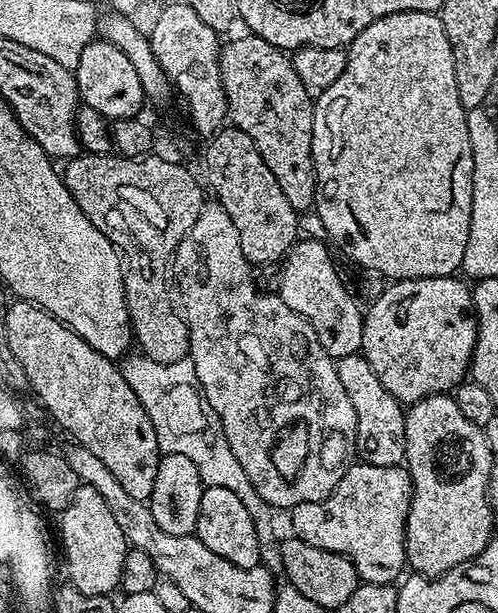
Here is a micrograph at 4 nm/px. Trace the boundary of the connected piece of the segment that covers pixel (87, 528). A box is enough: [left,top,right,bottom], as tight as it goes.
[59,482,127,596]

